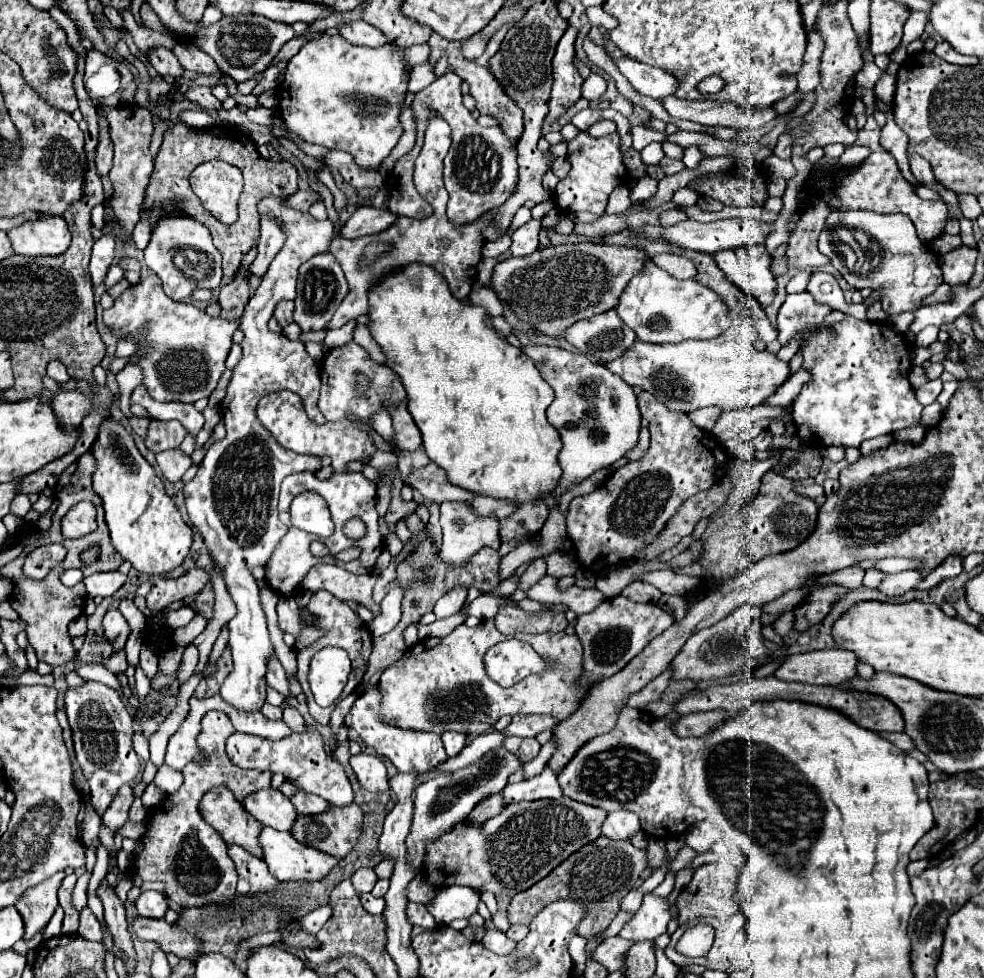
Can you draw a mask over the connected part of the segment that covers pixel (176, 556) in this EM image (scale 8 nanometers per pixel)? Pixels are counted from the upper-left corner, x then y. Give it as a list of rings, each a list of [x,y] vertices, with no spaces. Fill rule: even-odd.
[[[106,418],[92,450],[98,462],[94,490],[104,502],[106,524],[114,548],[132,564],[132,568],[144,574],[166,574],[178,568],[190,552],[192,530],[182,520],[174,500],[166,494],[154,468],[138,452],[130,432],[112,418]]]

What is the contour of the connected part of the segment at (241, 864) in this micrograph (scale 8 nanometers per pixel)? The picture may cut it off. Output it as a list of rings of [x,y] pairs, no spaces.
[[[236,844],[228,846],[228,854],[236,864],[236,872],[238,872],[236,892],[240,896],[268,894],[268,892],[272,892],[274,888],[280,886],[280,882],[268,872],[264,860],[250,856],[244,848],[238,848]]]

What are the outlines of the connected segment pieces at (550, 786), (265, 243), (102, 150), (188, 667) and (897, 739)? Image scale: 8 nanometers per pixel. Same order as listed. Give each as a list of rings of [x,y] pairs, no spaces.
[[[544,768],[544,772],[536,778],[530,780],[522,780],[516,784],[508,784],[502,790],[502,798],[504,804],[502,808],[520,802],[520,800],[542,800],[542,798],[562,798],[562,790],[558,784],[558,778],[554,776],[554,772],[550,772],[550,768]]]
[[[262,218],[260,222],[260,242],[258,242],[258,254],[254,262],[250,264],[250,274],[262,278],[268,270],[268,264],[272,258],[278,254],[278,250],[284,244],[284,232],[280,232],[278,224],[272,222],[270,218]]]
[[[100,120],[100,144],[96,148],[96,170],[98,176],[106,176],[112,168],[112,144],[110,144],[110,136],[106,132],[106,120]]]
[[[193,644],[188,645],[185,648],[184,653],[182,655],[181,666],[177,676],[177,681],[180,685],[185,683],[189,679],[189,677],[194,673],[198,661],[199,652],[197,648]]]
[[[890,732],[890,734],[882,734],[882,738],[884,740],[888,740],[888,742],[892,742],[896,748],[900,748],[900,750],[910,750],[910,748],[916,748],[914,746],[914,742],[910,742],[910,736],[908,734],[894,734],[894,732]]]

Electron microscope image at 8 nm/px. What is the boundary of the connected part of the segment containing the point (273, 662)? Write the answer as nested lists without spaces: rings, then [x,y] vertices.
[[[274,656],[270,658],[270,664],[268,664],[268,674],[266,674],[266,680],[268,680],[268,686],[278,690],[284,698],[290,696],[290,686],[288,686],[288,678],[286,678],[286,672],[280,664],[280,660]]]

